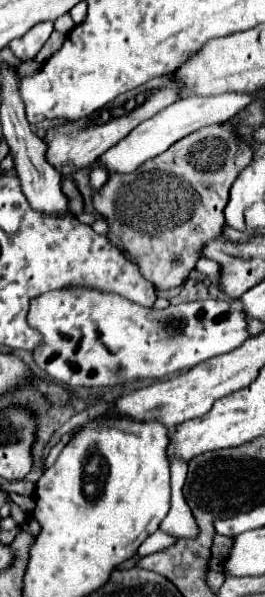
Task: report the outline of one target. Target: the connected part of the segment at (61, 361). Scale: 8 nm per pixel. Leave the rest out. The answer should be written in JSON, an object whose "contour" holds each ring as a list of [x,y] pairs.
{"contour":[[[68,285],[66,289],[34,297],[30,301],[28,325],[40,333],[40,345],[32,351],[34,363],[46,375],[70,387],[112,387],[136,379],[162,379],[214,355],[228,353],[240,347],[248,337],[246,315],[232,309],[226,301],[204,299],[154,309],[116,297],[116,293],[100,293],[98,289],[84,289],[80,285]]]}

